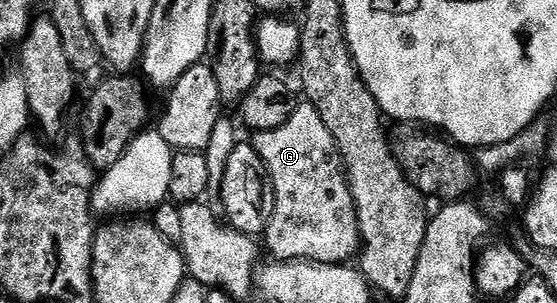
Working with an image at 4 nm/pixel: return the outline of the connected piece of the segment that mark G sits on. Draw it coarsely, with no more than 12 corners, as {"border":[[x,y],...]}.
{"border":[[298,102],[251,142],[277,261],[344,264],[361,245],[336,143]]}

